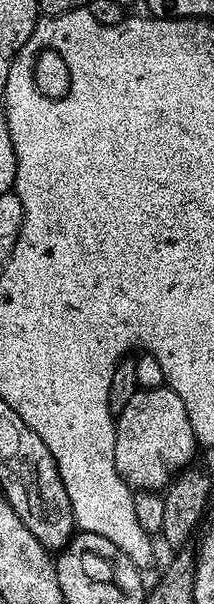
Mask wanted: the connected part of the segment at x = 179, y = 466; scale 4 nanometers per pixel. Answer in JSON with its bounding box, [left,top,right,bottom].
[113,386,197,490]

